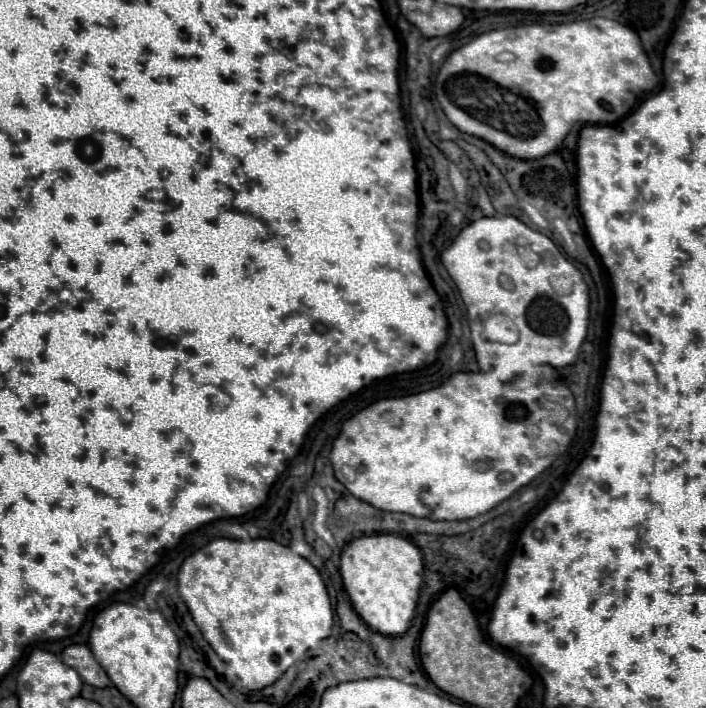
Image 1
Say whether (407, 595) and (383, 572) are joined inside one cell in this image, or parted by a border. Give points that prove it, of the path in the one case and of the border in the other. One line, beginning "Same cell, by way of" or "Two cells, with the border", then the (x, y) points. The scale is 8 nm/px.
Same cell, by way of (393, 578)

